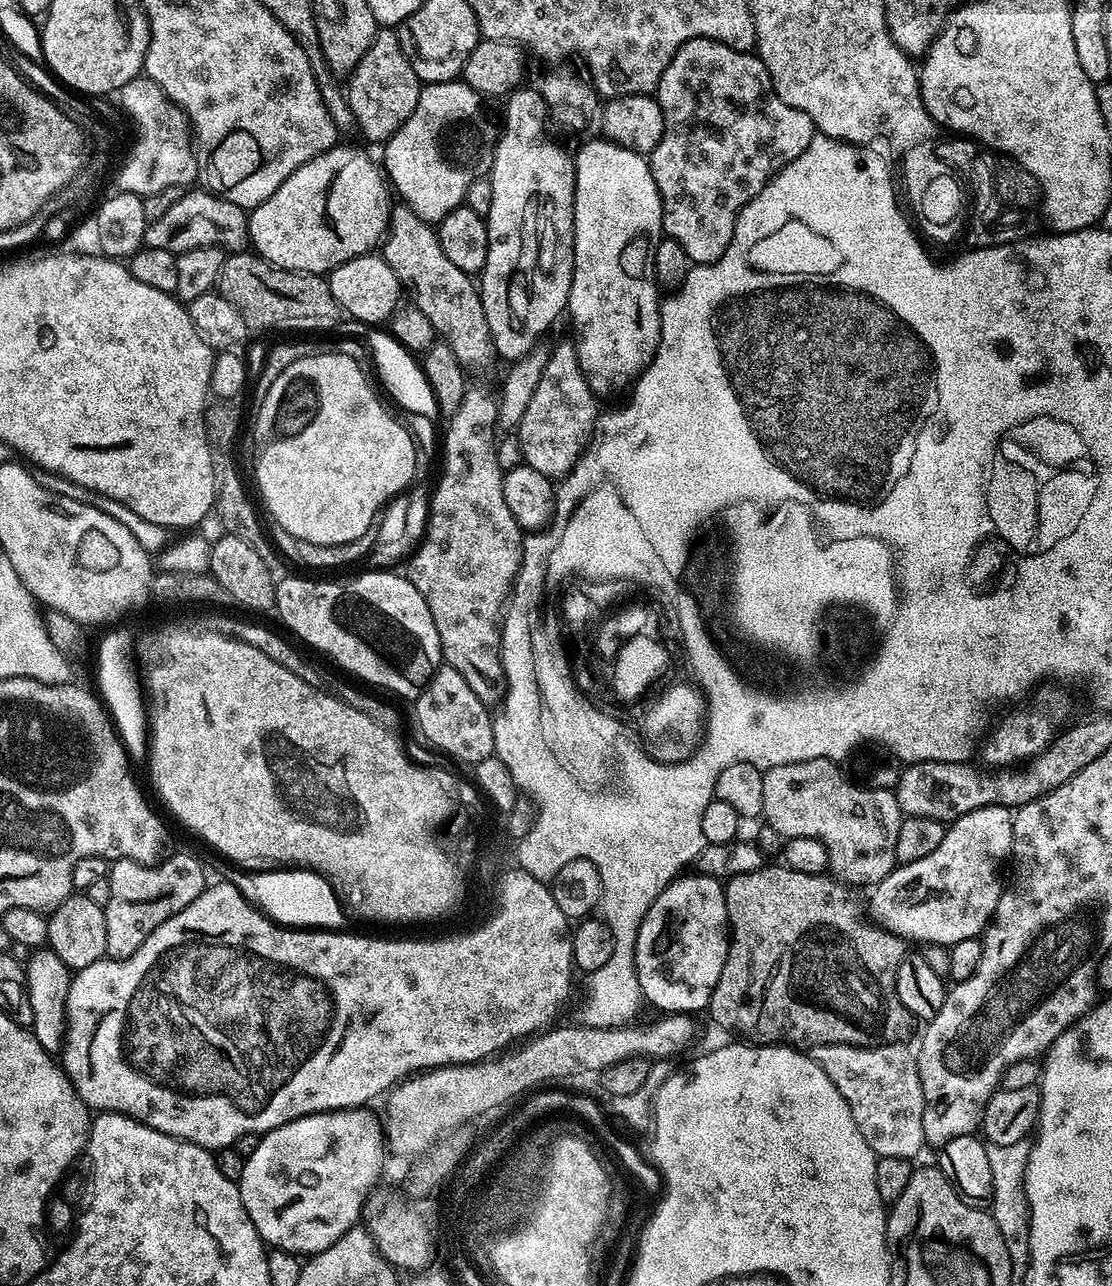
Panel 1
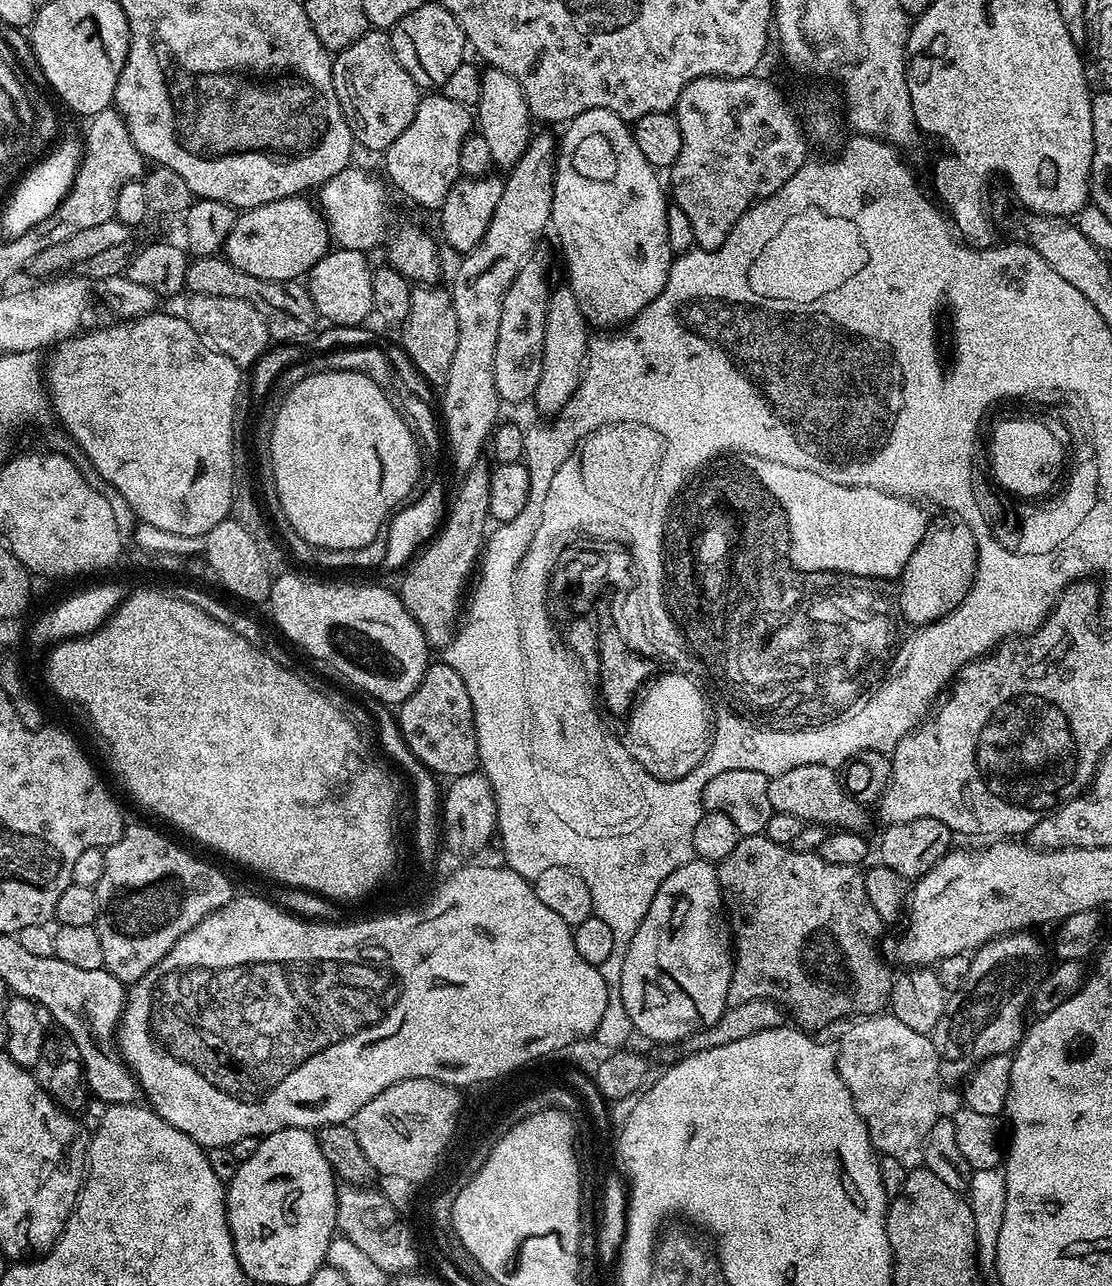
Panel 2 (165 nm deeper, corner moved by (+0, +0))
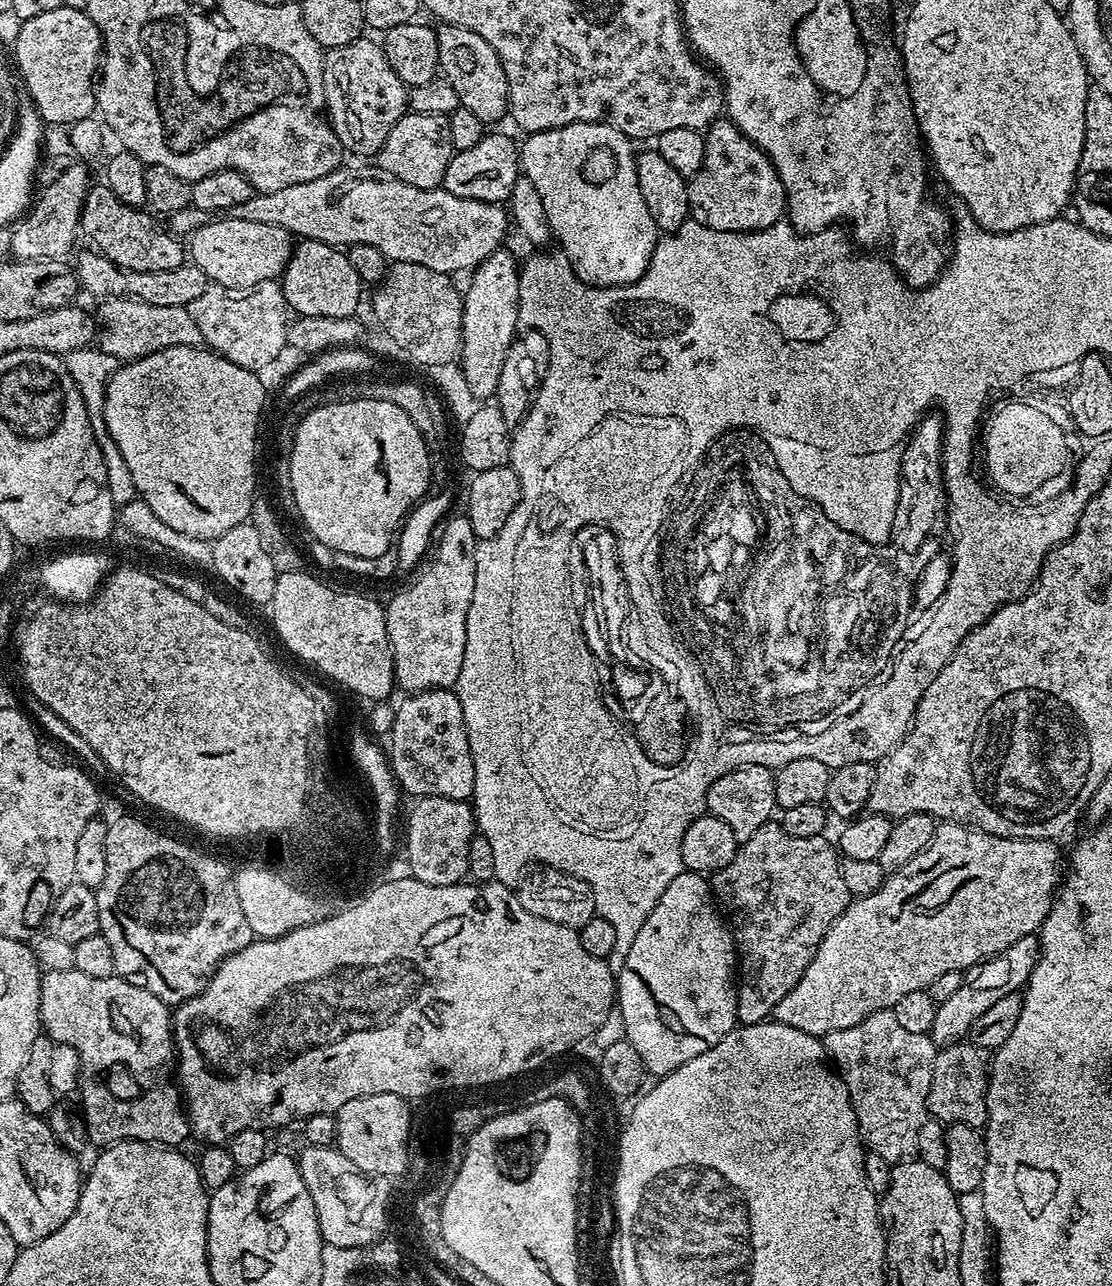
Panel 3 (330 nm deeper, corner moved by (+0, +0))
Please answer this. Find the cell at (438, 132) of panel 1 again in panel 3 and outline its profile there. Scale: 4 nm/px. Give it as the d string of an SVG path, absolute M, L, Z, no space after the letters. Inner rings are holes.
M408 110L401 120L394 122L390 134L386 134L386 142L382 142L374 160L378 167L401 179L402 182L422 188L439 188L444 183L446 166L452 153L448 117L418 114Z

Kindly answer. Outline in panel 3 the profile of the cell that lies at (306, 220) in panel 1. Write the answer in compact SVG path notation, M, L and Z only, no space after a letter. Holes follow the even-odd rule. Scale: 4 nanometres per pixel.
M233 218L212 219L192 233L186 244L191 263L197 264L211 283L227 288L253 288L267 280L283 277L293 247L294 236L282 226Z

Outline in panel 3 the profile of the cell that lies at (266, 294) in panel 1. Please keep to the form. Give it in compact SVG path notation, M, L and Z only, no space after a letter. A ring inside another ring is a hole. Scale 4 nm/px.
M99 251L75 253L76 264L74 271L79 287L84 288L92 296L99 298L131 298L150 302L154 306L182 306L187 308L198 294L202 294L208 289L209 278L197 264L185 262L174 270L130 270L129 268L119 268L112 260L100 255Z

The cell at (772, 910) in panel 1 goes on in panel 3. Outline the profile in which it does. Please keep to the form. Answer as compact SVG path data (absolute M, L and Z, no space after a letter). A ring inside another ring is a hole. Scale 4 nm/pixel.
M769 822L758 826L756 833L750 834L750 838L742 841L731 862L721 872L717 872L711 877L713 897L722 909L723 915L730 925L732 941L736 943L736 955L738 957L738 983L735 985L736 1019L741 1025L762 1024L771 1017L774 1006L778 1006L778 1002L782 1002L782 998L786 998L786 994L790 994L790 990L794 990L794 986L803 978L806 966L814 958L826 930L830 930L832 923L848 909L849 904L854 899L846 890L846 882L842 879L841 857L838 855L837 845L833 841L831 844L828 839L827 835L815 836L814 838L794 838L794 834L786 834L786 830L779 822Z

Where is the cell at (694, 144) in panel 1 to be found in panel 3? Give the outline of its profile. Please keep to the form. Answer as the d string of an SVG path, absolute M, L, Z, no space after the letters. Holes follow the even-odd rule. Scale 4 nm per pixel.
M717 118L704 132L706 154L702 166L688 180L688 211L691 219L702 226L723 232L760 232L772 224L781 223L786 212L786 197L782 178L768 155L750 138L740 133L740 127L727 118Z

